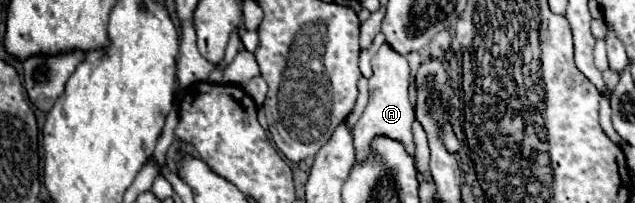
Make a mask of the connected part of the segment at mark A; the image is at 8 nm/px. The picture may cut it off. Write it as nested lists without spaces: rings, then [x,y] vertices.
[[[384,43],[378,53],[372,57],[372,71],[374,75],[370,77],[370,101],[368,101],[368,107],[364,109],[360,121],[356,123],[352,135],[354,135],[354,147],[356,147],[356,161],[358,163],[364,163],[370,155],[372,155],[372,141],[376,137],[390,137],[398,143],[404,145],[406,153],[410,157],[416,157],[416,145],[414,145],[414,137],[412,137],[412,123],[414,123],[414,109],[412,109],[412,103],[410,103],[410,97],[408,97],[408,85],[410,85],[410,67],[408,67],[408,61],[406,57],[400,57],[398,53],[392,53],[392,49],[388,49],[388,43]]]

